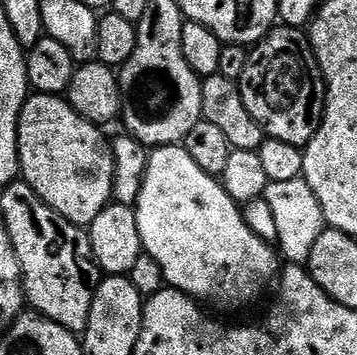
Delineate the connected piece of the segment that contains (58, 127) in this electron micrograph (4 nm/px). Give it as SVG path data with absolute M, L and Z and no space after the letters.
M30 95L17 110L16 165L21 180L23 177L30 184L29 192L63 222L88 227L111 198L112 177L102 166L102 137L98 129L97 124L79 117L69 102L58 95Z

